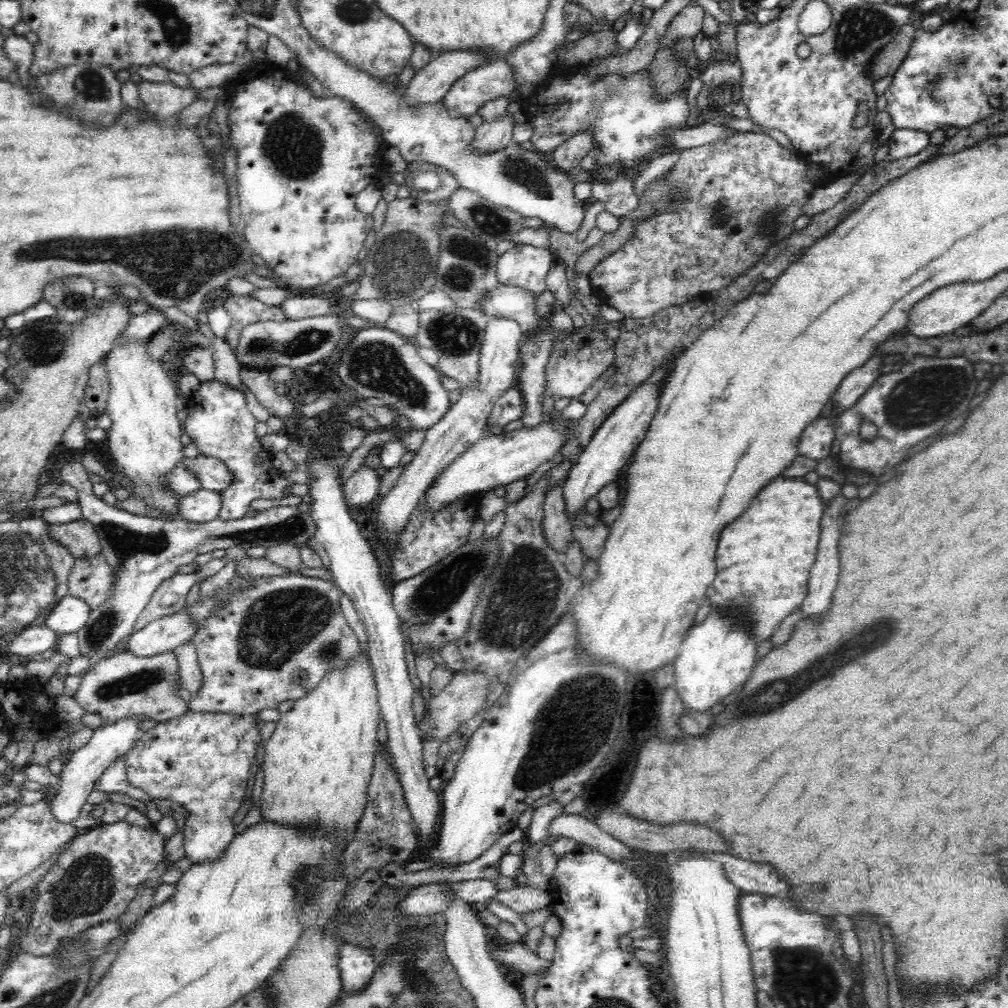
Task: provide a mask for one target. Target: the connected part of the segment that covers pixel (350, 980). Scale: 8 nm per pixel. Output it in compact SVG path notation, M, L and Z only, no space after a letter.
M343 942L338 949L338 971L345 994L356 992L366 986L374 974L376 966L371 954L352 943Z

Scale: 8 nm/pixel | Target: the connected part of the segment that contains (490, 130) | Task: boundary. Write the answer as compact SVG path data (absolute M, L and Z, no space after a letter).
M504 115L495 121L484 121L474 130L472 142L468 142L468 149L472 153L493 153L508 146L513 136L514 121Z

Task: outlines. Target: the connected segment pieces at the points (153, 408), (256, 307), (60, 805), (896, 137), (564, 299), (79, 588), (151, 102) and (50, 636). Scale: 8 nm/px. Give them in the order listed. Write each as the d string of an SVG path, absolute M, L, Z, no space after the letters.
M148 341L117 342L104 359L108 374L107 408L112 421L107 431L108 447L112 460L118 462L124 475L132 484L131 494L154 506L158 512L170 512L179 518L176 502L180 494L170 493L160 487L161 481L183 460L182 422L177 413L176 399L180 393L168 375L166 360L150 358Z
M231 295L224 302L224 308L228 311L231 324L229 326L226 342L231 348L236 348L239 334L246 326L262 320L275 320L284 322L287 320L280 306L266 305L256 298L247 295Z
M130 714L130 717L120 718L120 721L112 722L112 724L103 724L100 728L96 728L92 738L76 749L70 760L63 765L62 771L58 776L59 791L56 798L51 802L51 811L54 818L58 822L66 824L76 820L80 813L80 808L86 803L88 794L94 790L94 782L100 778L100 775L108 766L117 758L125 755L137 740L137 734L141 732L141 724L148 718Z
M895 129L886 144L888 153L885 160L891 163L922 152L929 145L929 134L916 130Z
M556 256L555 263L546 275L546 289L551 291L555 300L556 307L559 307L570 316L574 328L585 326L584 319L576 310L572 302L568 279L566 278L566 264L561 258Z
M101 550L88 558L74 557L72 570L68 574L68 593L88 605L88 612L96 610L113 591L116 568L112 568Z
M140 81L137 84L140 98L148 110L154 113L156 123L164 126L166 119L178 115L183 108L196 101L198 90L181 88L172 82L154 83Z
M35 624L24 628L1 651L13 658L25 658L26 656L40 658L42 652L46 652L48 648L55 646L56 640L58 640L57 633L48 629L44 624Z

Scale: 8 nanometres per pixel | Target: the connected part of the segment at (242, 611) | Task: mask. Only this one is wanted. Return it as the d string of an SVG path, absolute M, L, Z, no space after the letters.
M294 573L264 576L244 590L236 590L226 598L222 608L208 616L192 634L203 680L200 690L191 694L188 710L256 715L262 708L275 708L282 700L296 700L313 690L328 670L344 666L360 650L358 639L348 627L340 608L342 595L330 580Z

